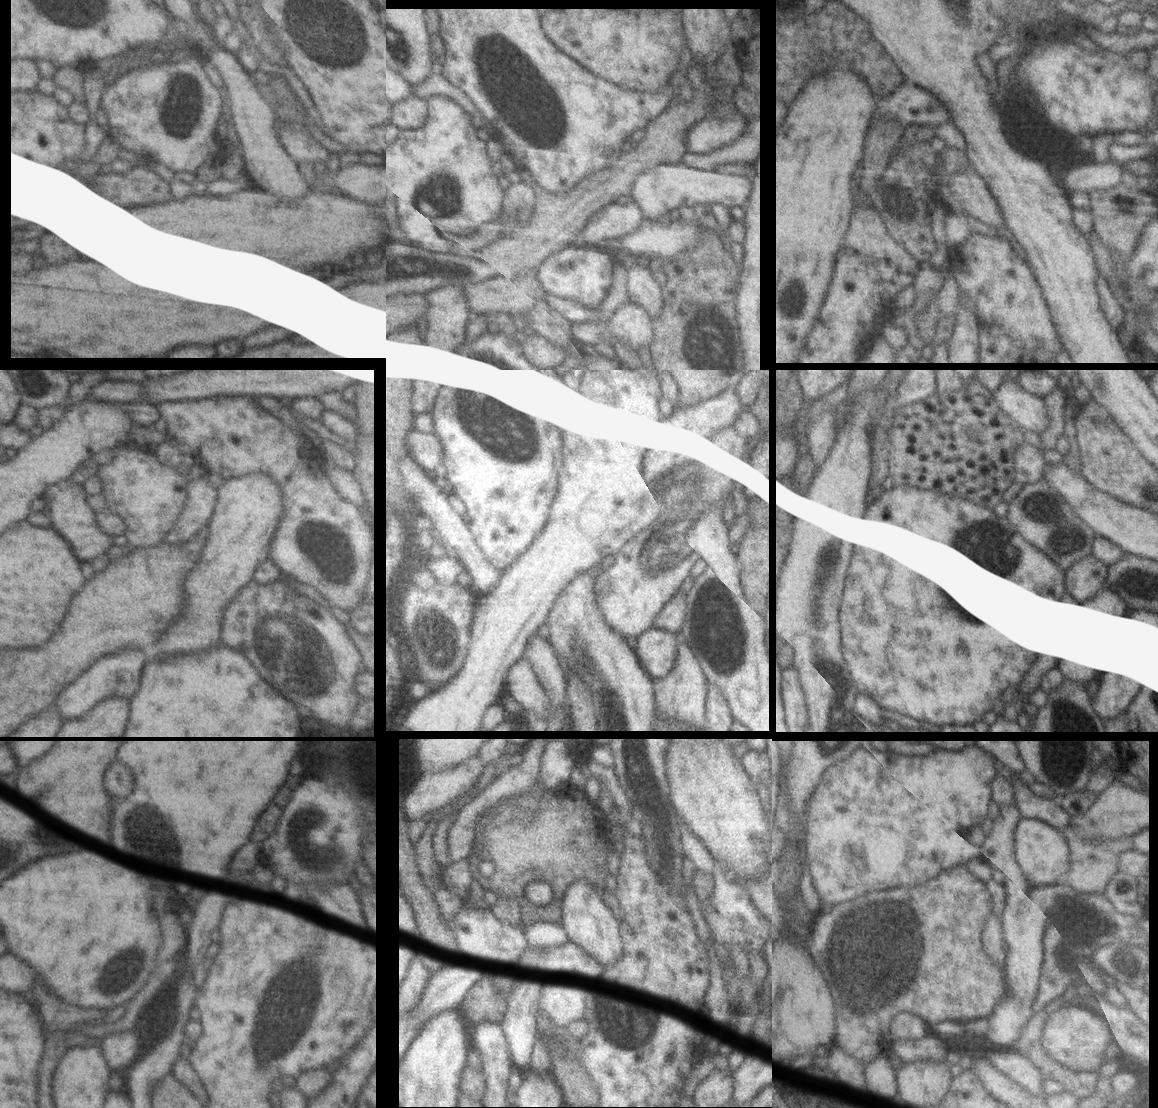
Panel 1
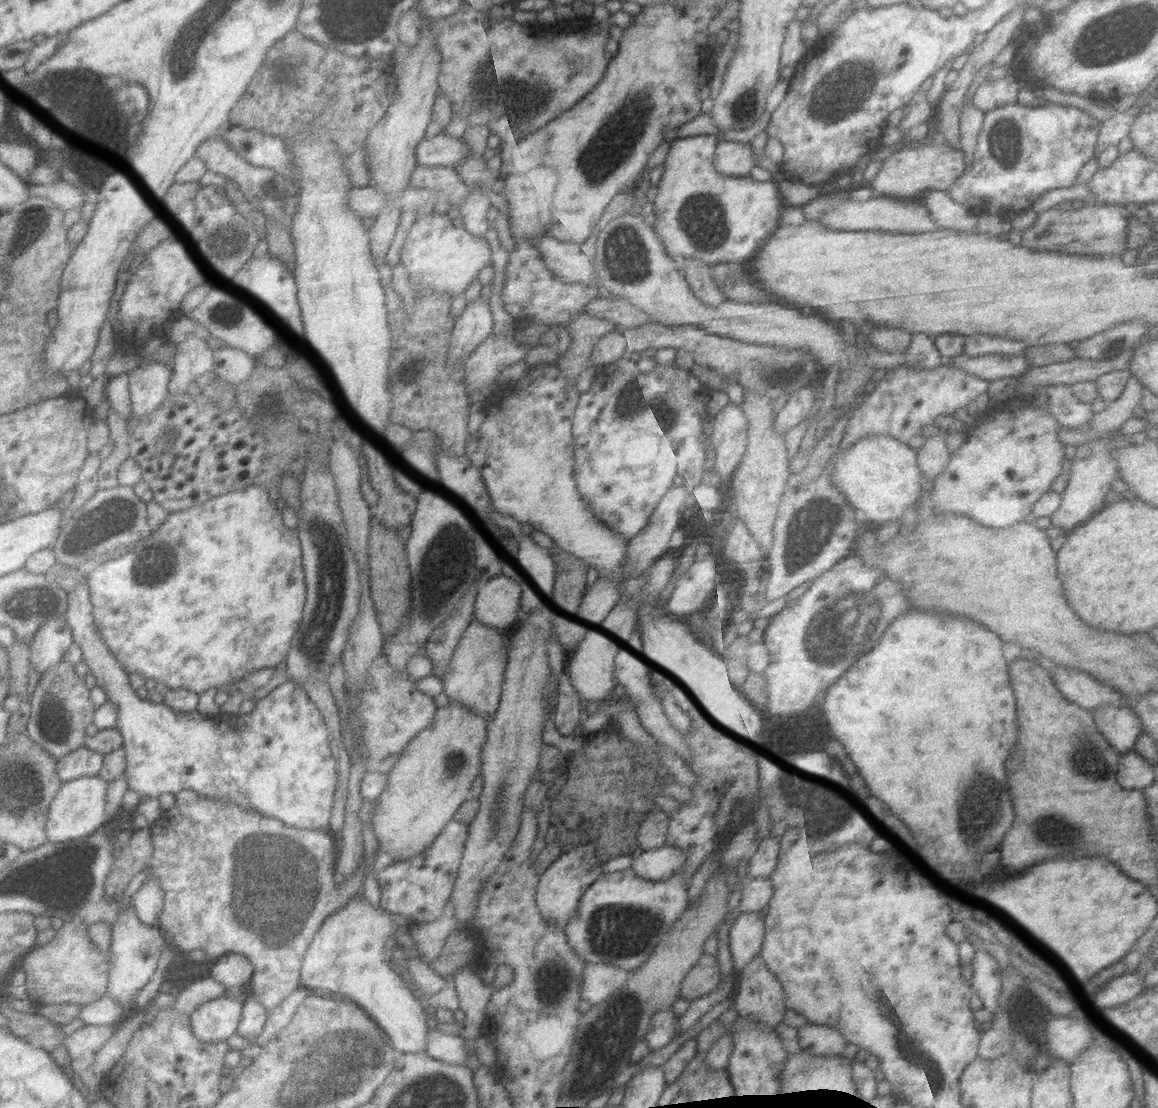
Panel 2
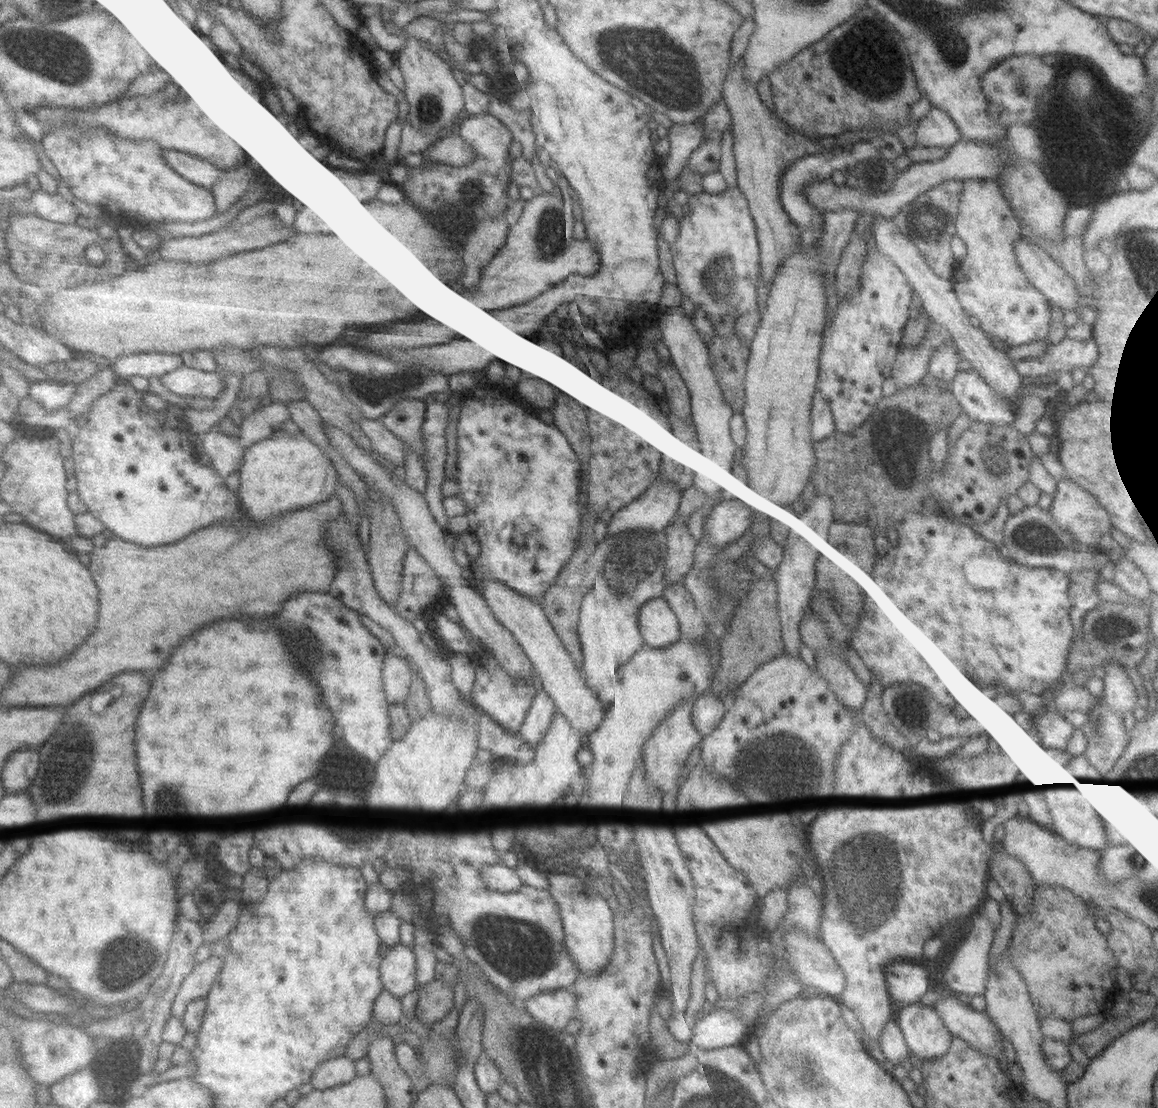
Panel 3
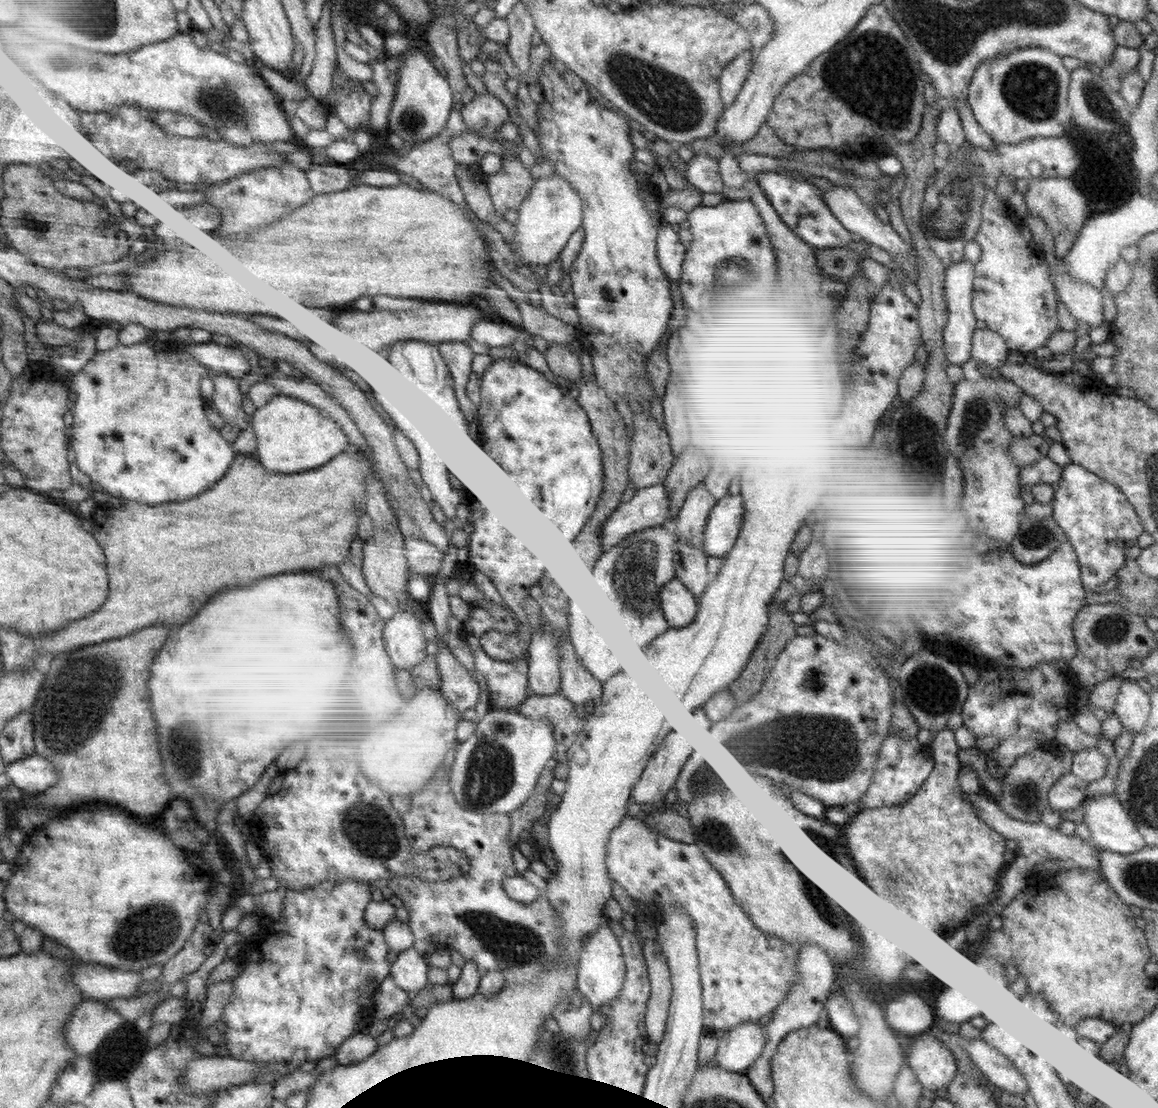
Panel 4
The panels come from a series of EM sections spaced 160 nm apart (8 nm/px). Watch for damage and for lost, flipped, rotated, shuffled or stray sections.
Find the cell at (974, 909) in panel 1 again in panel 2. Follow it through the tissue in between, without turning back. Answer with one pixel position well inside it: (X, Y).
(232, 881)

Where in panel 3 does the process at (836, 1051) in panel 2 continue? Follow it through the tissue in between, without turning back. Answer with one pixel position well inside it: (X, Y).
(338, 1071)

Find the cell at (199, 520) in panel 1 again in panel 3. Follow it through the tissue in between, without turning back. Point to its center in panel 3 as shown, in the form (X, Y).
(228, 454)

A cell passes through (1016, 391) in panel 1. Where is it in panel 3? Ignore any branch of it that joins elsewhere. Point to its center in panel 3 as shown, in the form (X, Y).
(937, 296)

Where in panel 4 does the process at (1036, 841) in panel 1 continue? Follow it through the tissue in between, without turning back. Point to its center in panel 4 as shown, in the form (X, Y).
(1113, 829)

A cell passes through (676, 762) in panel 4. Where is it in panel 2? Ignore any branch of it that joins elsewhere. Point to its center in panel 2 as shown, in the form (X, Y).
(475, 675)

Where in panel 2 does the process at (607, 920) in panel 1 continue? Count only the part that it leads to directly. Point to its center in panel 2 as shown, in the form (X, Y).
(559, 889)

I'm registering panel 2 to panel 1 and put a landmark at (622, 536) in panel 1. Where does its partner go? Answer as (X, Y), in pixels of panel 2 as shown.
(519, 512)

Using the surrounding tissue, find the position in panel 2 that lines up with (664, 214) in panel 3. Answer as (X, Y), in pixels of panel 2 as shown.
(487, 229)

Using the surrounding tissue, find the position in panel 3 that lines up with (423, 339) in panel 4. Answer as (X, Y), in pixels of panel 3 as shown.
(407, 379)

